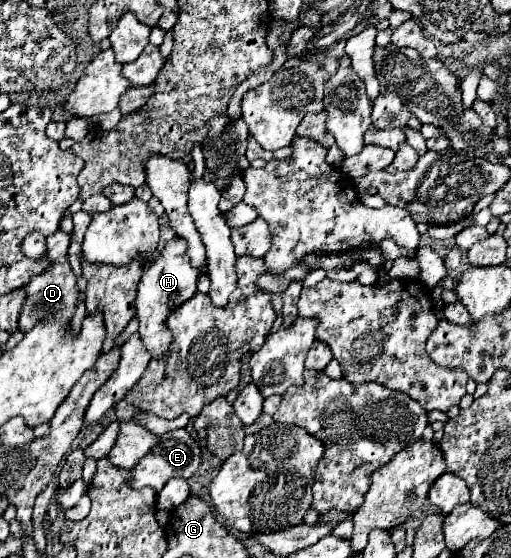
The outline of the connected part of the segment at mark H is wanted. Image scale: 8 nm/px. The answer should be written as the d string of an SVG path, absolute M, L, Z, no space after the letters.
M172 238L164 250L150 262L150 266L144 270L144 276L138 282L138 292L136 292L136 316L140 320L140 336L146 346L146 350L154 358L164 358L166 350L170 348L172 334L166 326L166 318L170 316L172 310L176 310L182 302L188 302L196 292L198 278L204 276L206 270L194 270L190 266L190 258L186 254L186 244L182 238Z

